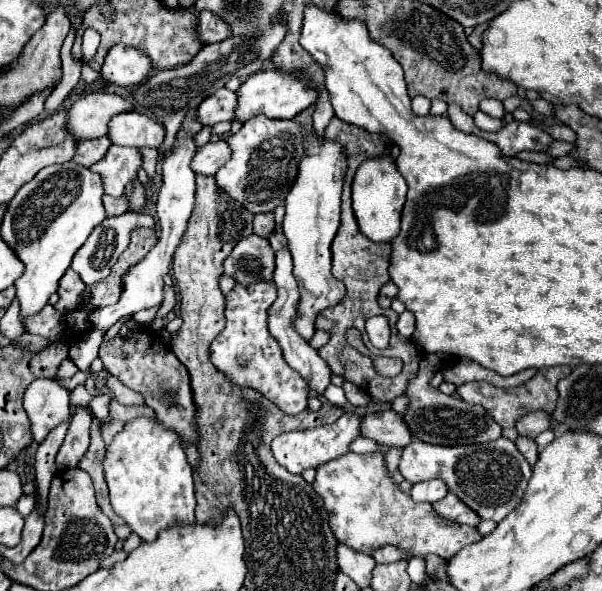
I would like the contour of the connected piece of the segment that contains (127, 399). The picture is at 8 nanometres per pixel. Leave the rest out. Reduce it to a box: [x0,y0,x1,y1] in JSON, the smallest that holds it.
[95,370,143,406]

